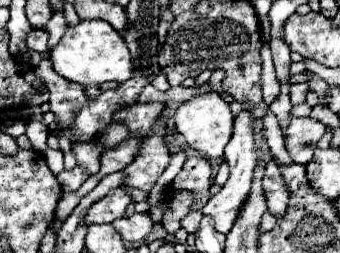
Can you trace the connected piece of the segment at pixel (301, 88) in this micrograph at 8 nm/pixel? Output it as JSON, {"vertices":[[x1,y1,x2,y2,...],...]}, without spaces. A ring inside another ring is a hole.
{"vertices":[[297,83,297,85,291,85,289,97,291,97,293,103,305,103,307,91,309,91,309,85,307,83]]}

